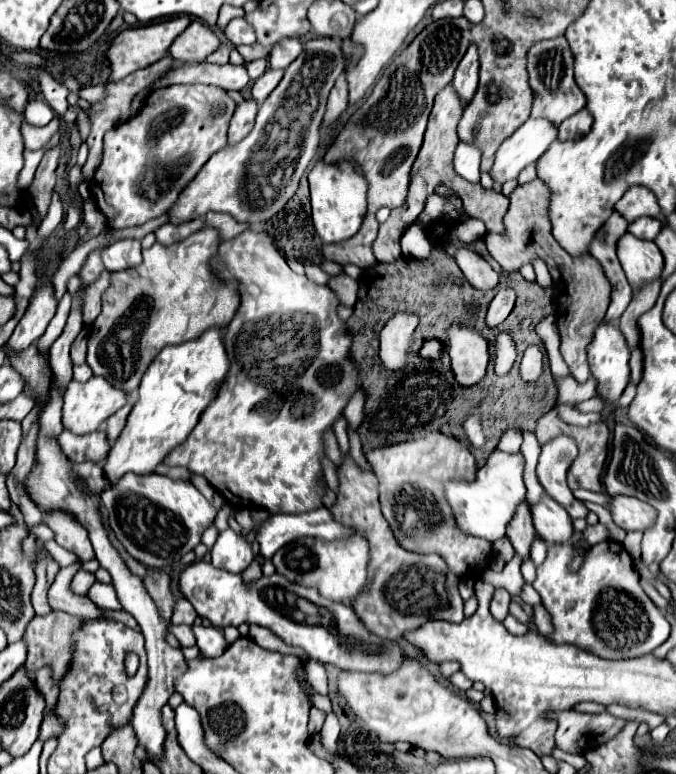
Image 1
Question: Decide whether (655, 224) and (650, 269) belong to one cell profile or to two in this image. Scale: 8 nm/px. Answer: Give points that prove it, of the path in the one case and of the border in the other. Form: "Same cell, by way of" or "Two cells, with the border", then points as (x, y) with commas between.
Two cells, with the border (628, 232), (631, 232), (633, 235), (635, 235), (635, 237), (638, 237), (639, 239), (654, 241)

